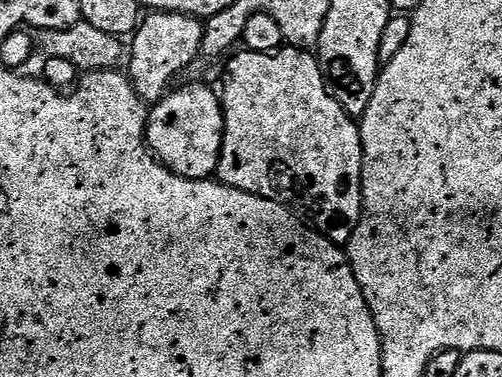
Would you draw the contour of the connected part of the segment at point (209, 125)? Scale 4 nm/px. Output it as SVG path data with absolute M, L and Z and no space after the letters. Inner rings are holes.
M186 85L166 94L149 110L146 122L146 144L151 153L176 175L205 181L218 171L226 114L222 112L219 94L206 85Z

